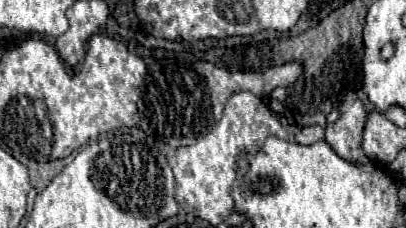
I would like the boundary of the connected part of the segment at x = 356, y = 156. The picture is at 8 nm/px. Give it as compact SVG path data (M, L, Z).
M349 92L341 102L339 112L339 120L325 128L325 140L341 158L355 164L365 164L367 158L361 150L361 132L367 120L365 106L355 92Z

